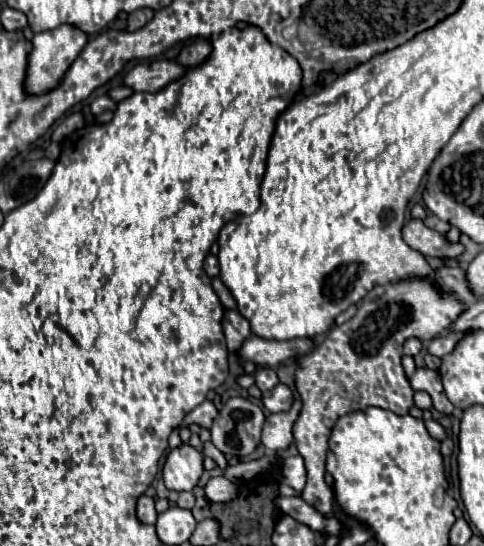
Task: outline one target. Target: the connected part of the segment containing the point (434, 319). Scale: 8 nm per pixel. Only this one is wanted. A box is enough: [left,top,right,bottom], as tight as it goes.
[292,277,468,517]

